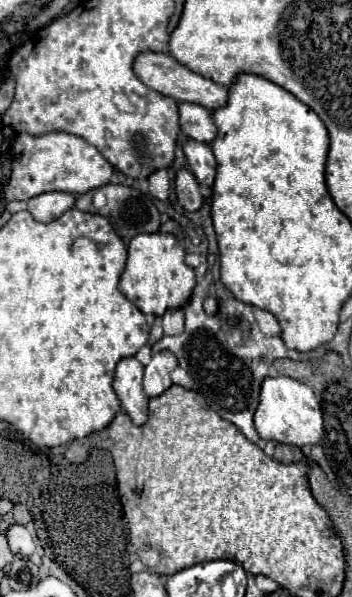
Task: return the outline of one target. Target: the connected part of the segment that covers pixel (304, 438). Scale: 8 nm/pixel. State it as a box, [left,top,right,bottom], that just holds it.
[255,376,323,448]

